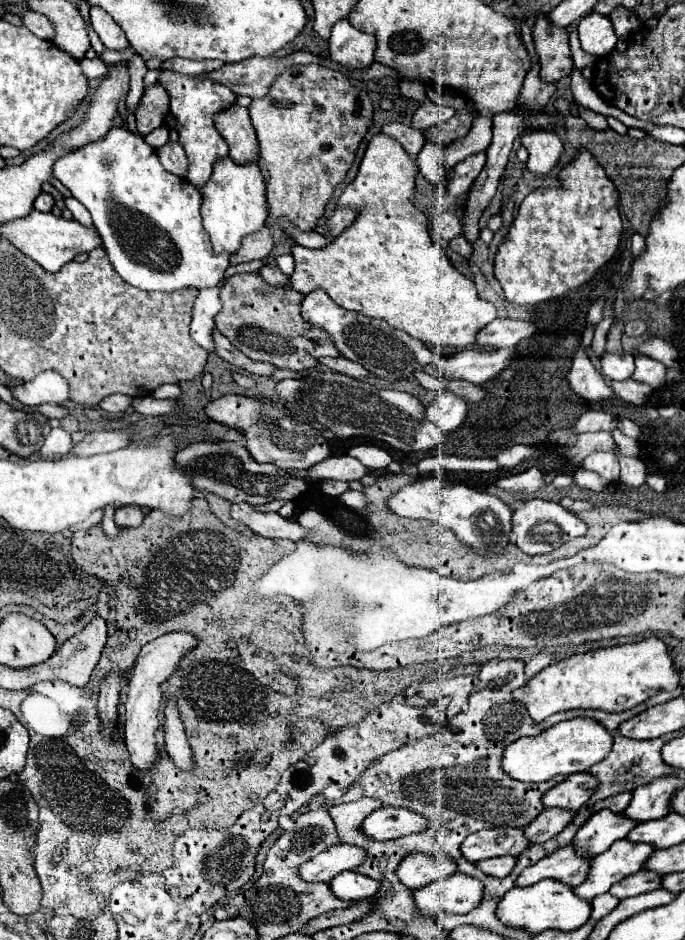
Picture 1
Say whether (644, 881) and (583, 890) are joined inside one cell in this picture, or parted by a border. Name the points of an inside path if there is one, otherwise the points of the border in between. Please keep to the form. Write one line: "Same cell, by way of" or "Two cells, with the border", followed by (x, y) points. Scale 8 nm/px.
Two cells, with the border (609, 893), (610, 888), (614, 884), (639, 872), (641, 869)

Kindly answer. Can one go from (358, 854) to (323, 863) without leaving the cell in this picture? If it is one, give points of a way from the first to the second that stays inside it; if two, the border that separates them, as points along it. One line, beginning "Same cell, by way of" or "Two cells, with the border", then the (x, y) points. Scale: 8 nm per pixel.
Same cell, by way of (340, 862)

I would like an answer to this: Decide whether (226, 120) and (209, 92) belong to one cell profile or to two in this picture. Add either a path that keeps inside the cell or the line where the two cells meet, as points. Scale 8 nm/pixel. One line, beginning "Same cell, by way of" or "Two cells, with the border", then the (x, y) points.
Two cells, with the border (229, 157), (228, 143), (218, 132), (214, 116), (217, 116), (218, 112), (236, 105)

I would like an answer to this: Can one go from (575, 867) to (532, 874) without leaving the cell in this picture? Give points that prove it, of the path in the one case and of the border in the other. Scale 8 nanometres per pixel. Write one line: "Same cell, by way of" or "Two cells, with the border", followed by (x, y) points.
Same cell, by way of (554, 873)

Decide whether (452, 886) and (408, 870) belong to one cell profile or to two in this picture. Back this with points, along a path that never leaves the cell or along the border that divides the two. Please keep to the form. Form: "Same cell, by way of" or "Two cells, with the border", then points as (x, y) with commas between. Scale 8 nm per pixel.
Two cells, with the border (413, 891), (420, 890), (420, 888), (432, 884), (432, 882), (446, 879), (448, 876), (453, 876), (457, 873)

